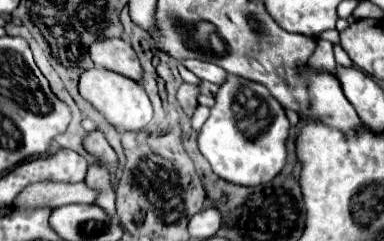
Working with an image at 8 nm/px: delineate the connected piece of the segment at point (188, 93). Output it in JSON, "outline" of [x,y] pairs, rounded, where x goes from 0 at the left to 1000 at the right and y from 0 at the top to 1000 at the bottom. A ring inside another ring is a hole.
{"outline":[[[479,340],[464,369],[458,407],[474,456],[492,485],[500,481],[500,461],[510,452],[510,394],[518,394],[518,365]]]}

